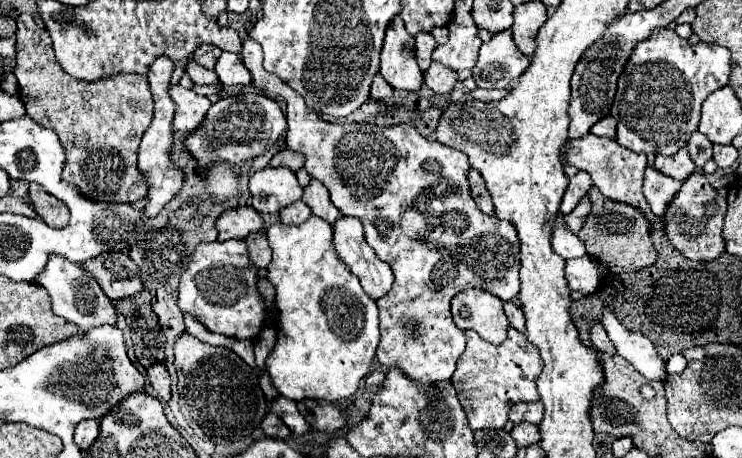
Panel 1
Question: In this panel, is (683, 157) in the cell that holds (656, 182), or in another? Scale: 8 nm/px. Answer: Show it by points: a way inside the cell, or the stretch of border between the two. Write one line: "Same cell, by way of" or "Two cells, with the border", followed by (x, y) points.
Two cells, with the border (650, 164), (655, 168), (655, 171), (663, 173), (663, 175), (667, 175), (667, 177), (672, 177), (673, 179), (682, 182)

